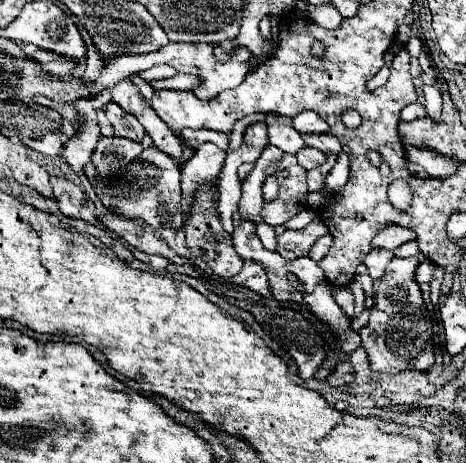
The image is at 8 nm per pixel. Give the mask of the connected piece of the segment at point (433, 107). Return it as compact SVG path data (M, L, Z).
M423 85L423 93L425 93L425 111L431 115L435 113L441 115L441 93L431 85Z

